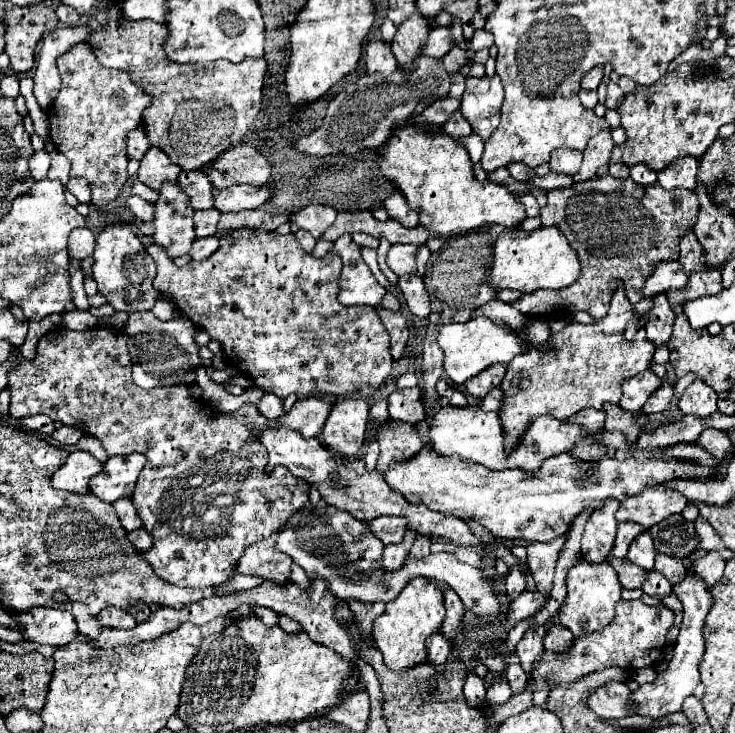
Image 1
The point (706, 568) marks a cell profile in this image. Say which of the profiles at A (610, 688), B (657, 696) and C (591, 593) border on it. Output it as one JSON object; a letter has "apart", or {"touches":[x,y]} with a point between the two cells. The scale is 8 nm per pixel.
{"A":"apart","B":{"touches":[701,576]},"C":"apart"}

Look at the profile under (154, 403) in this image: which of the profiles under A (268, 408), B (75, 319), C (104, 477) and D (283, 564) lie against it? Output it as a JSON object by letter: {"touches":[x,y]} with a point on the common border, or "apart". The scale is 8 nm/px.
{"A":{"touches":[264,415]},"B":{"touches":[78,330]},"C":{"touches":[140,470]},"D":{"touches":[243,551]}}

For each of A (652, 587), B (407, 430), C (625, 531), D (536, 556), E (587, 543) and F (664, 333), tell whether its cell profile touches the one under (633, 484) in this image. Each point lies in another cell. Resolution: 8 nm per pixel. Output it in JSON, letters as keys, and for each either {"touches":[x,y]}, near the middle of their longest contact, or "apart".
{"A":"apart","B":{"touches":[403,461]},"C":"apart","D":{"touches":[547,541]},"E":{"touches":[606,500]},"F":"apart"}

